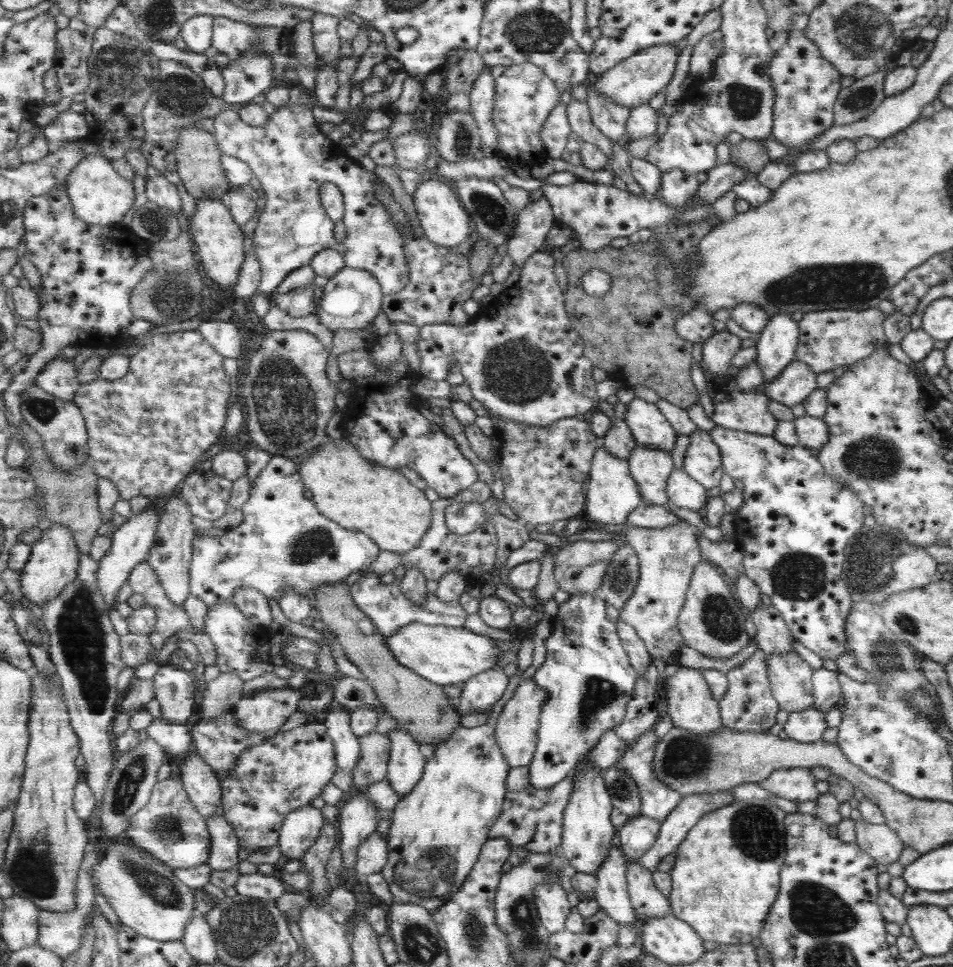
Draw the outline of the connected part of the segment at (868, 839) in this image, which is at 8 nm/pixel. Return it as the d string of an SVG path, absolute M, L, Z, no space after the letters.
M862 819L855 822L854 828L855 844L877 864L890 865L899 860L904 846L886 824L871 824Z

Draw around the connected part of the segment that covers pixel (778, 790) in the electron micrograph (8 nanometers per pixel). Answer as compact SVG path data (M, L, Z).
M789 768L771 772L768 778L760 783L760 786L775 796L794 800L798 804L815 801L818 798L816 781L817 778L809 769Z

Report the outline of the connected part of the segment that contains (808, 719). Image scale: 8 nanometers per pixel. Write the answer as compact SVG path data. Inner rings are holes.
M814 706L801 712L789 713L788 720L783 726L788 738L806 743L821 740L826 728L824 713Z

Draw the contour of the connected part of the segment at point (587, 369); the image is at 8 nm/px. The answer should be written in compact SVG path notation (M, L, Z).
M541 250L531 256L528 259L522 271L521 278L512 287L509 287L502 292L497 298L493 298L490 302L485 302L481 306L481 310L477 314L476 318L467 326L450 326L448 324L430 324L423 326L422 328L422 341L420 348L418 348L418 354L422 354L423 362L422 370L419 372L420 376L428 376L434 380L448 380L453 372L453 367L456 366L464 375L473 389L473 394L476 399L479 399L484 404L490 413L494 414L498 418L498 422L506 424L510 420L517 421L518 424L532 424L540 428L547 429L552 424L557 423L558 420L564 420L566 418L574 418L578 414L585 415L590 410L596 409L600 404L600 398L598 393L599 383L594 380L594 364L585 356L585 341L581 338L581 334L578 333L578 329L573 326L569 309L567 308L566 294L564 290L560 288L558 284L558 276L556 276L556 260L554 255L550 254L546 250Z

